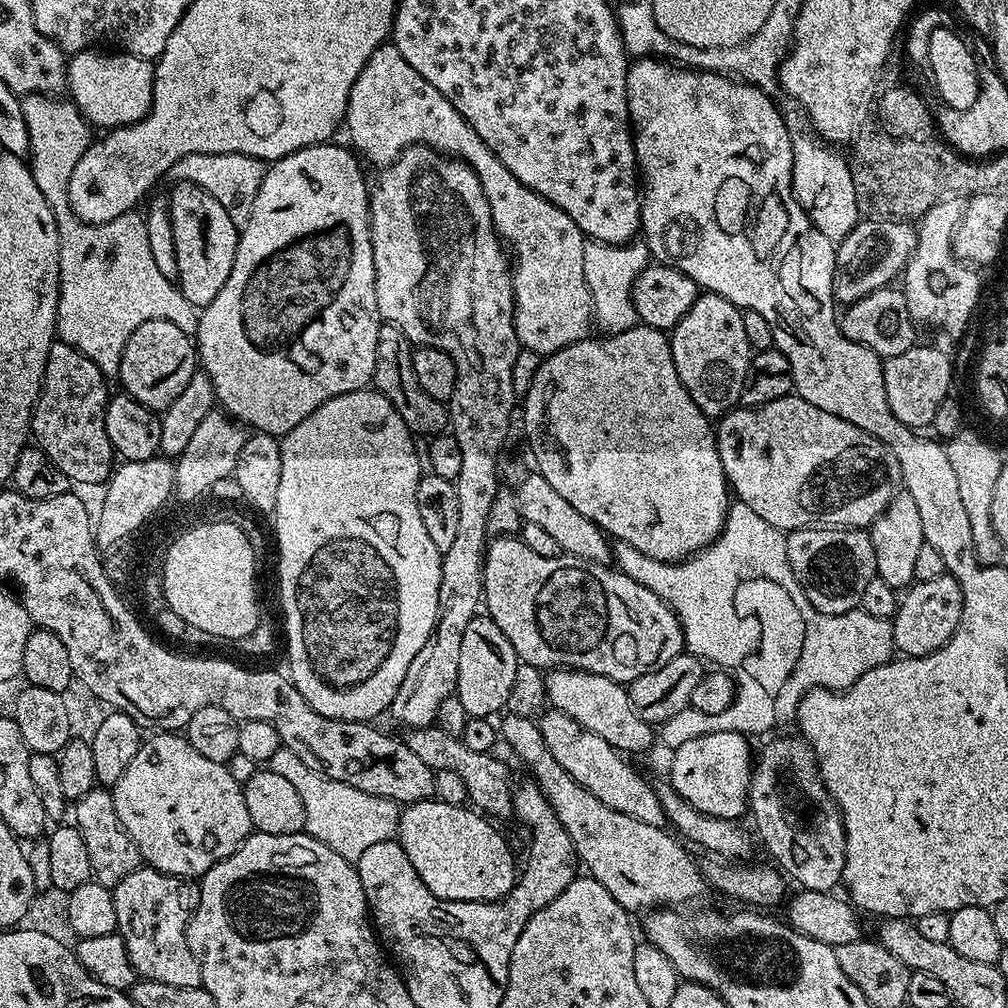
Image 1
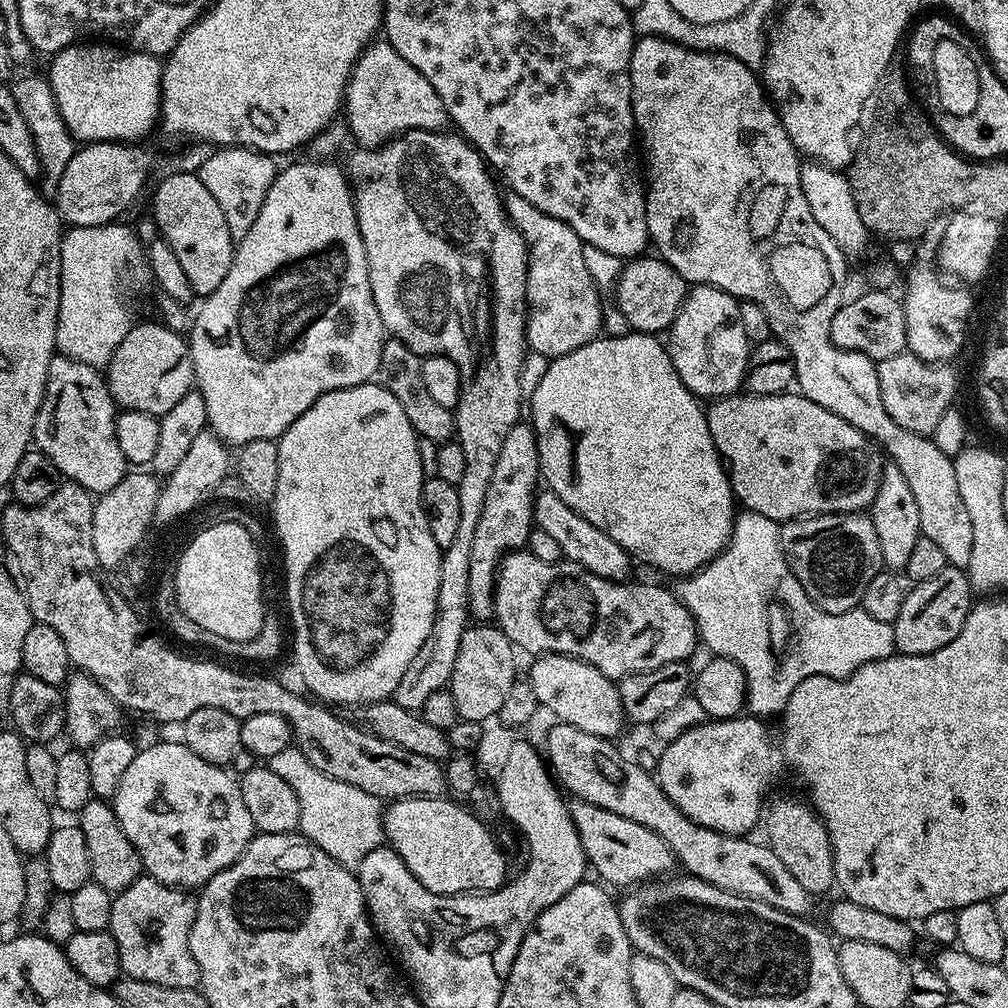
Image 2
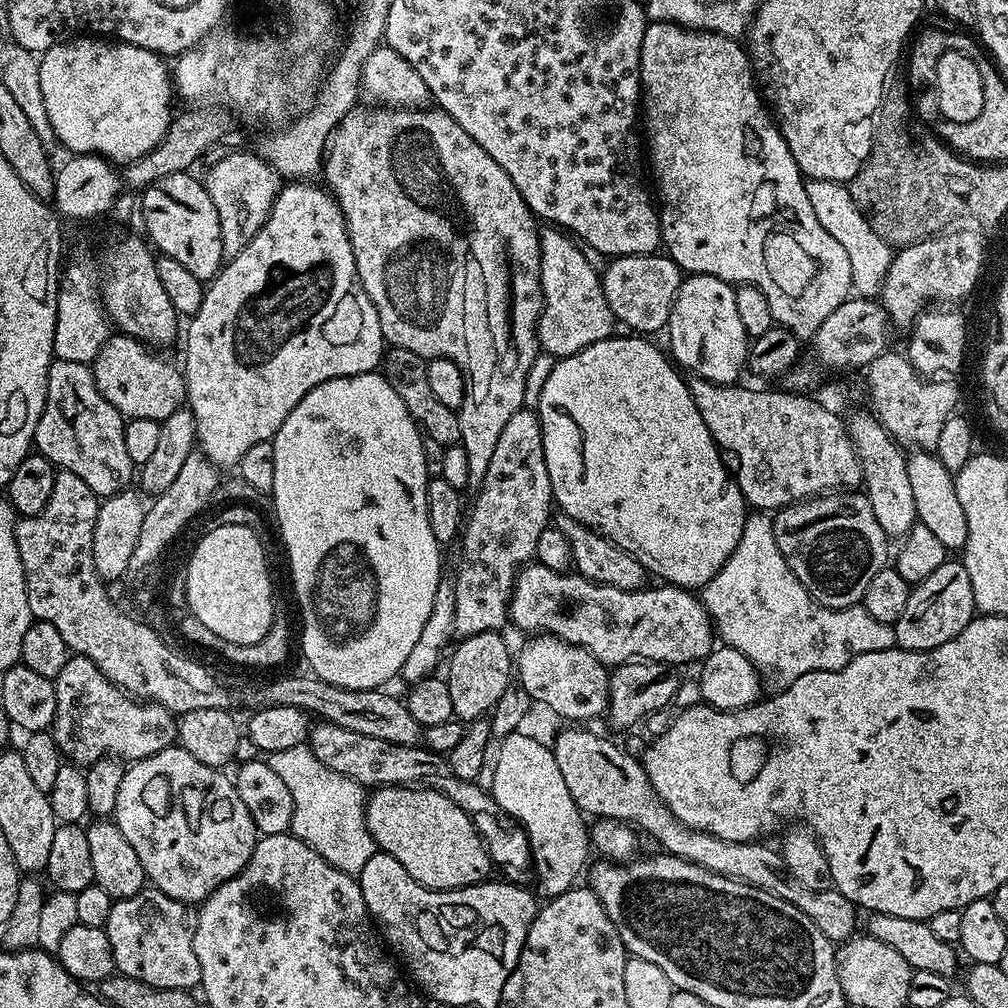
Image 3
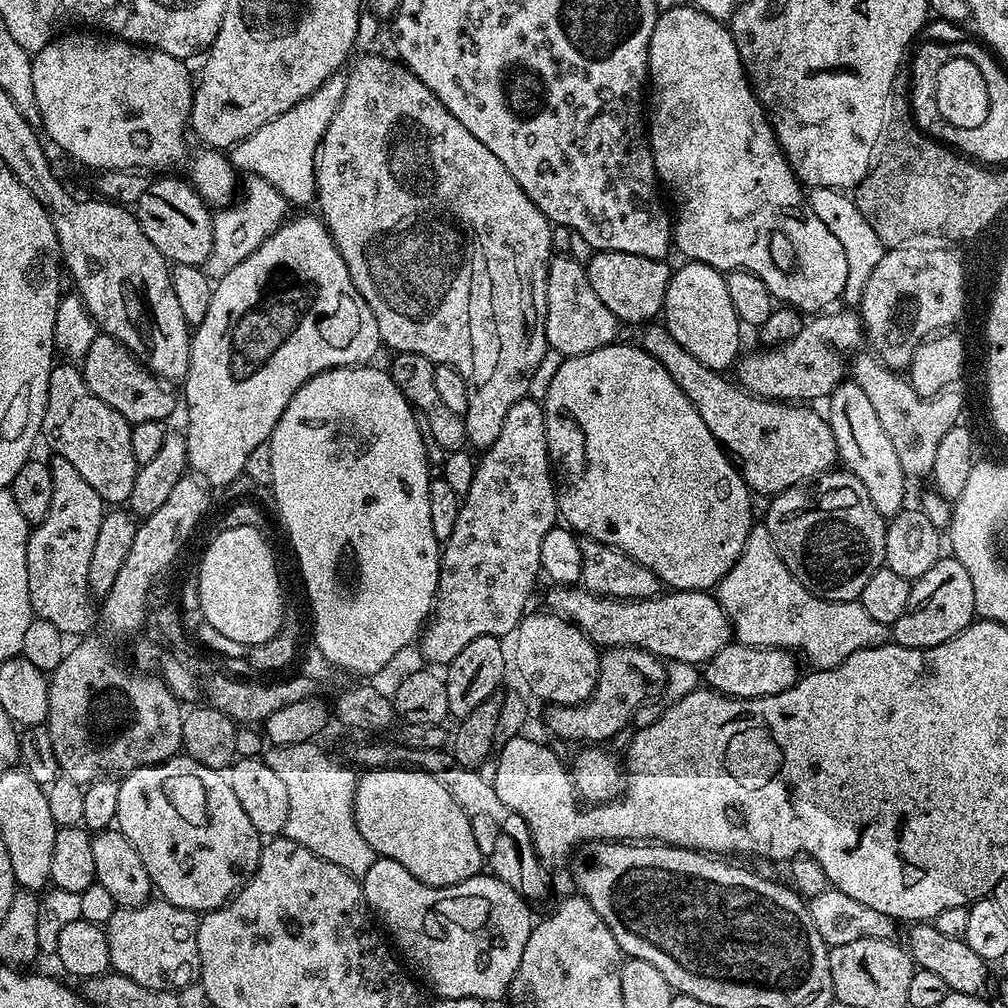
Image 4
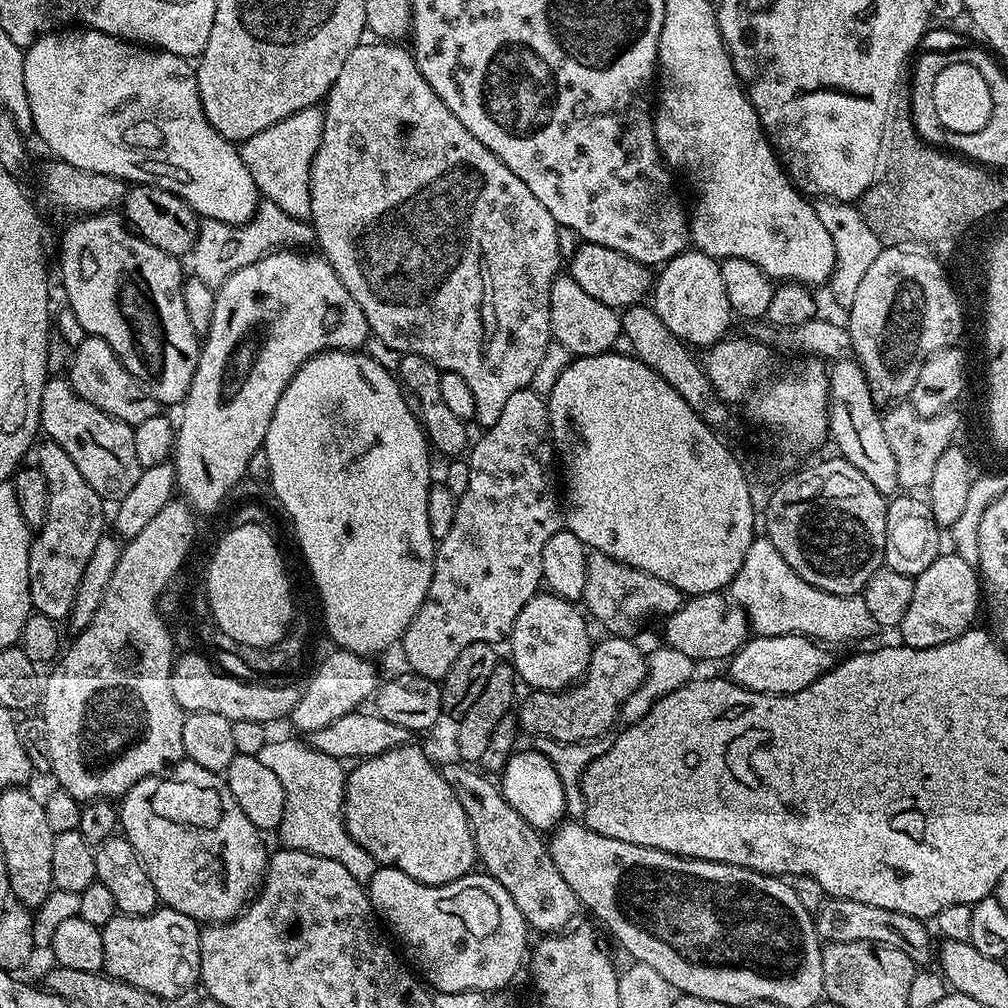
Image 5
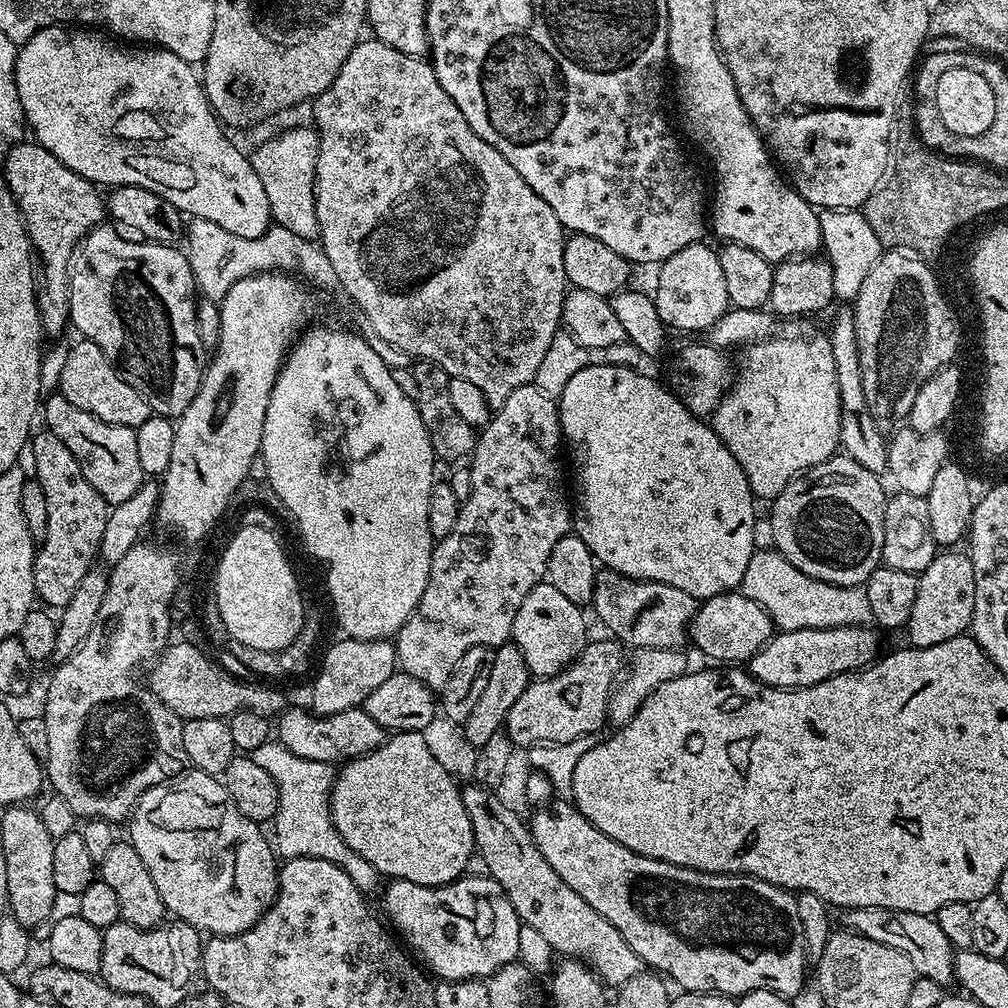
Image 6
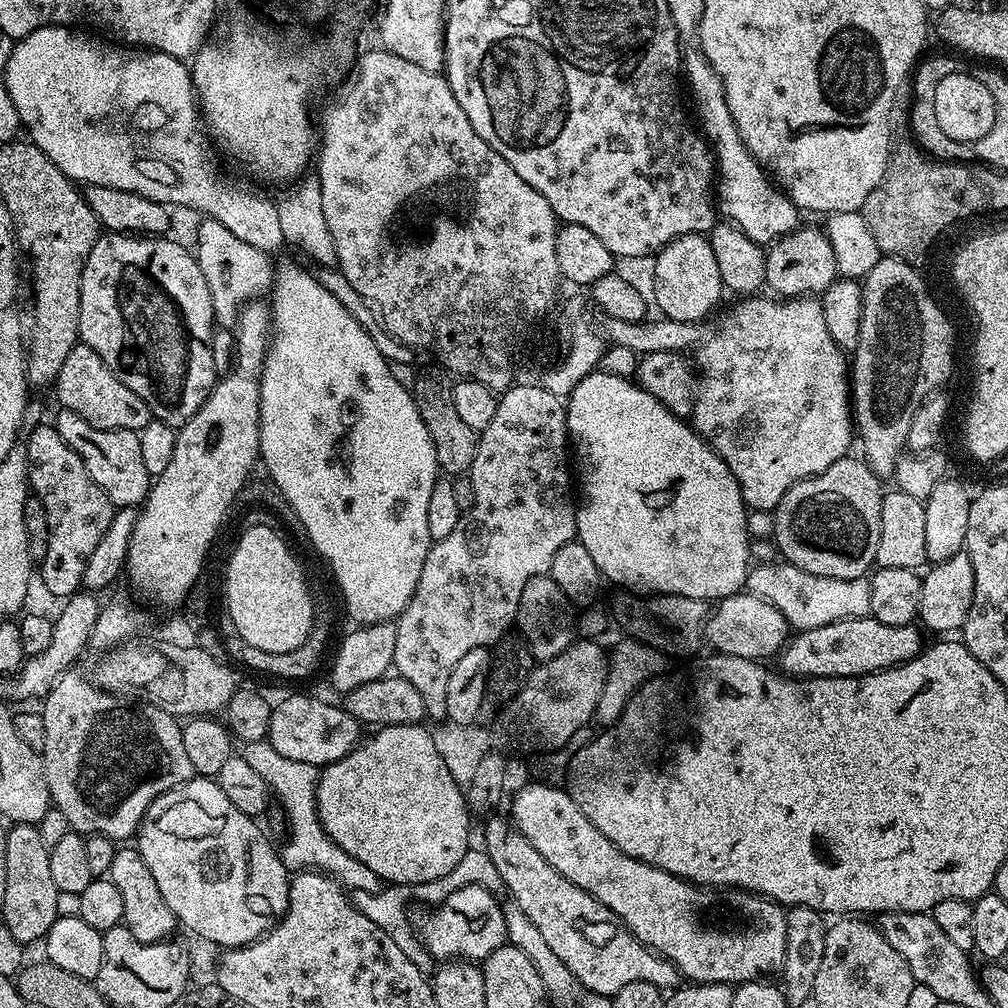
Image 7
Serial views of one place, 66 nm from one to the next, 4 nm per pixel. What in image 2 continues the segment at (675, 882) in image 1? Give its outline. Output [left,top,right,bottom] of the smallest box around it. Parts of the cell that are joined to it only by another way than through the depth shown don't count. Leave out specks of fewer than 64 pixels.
[570,799,674,890]

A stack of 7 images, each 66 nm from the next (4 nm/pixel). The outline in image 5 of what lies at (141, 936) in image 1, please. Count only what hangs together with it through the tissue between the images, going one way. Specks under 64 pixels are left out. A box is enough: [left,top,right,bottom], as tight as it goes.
[100,906,201,1002]

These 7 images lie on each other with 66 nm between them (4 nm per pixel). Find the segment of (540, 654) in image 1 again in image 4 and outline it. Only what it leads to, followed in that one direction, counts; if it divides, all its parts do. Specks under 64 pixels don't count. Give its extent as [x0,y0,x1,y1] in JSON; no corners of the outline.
[546,586,734,666]

